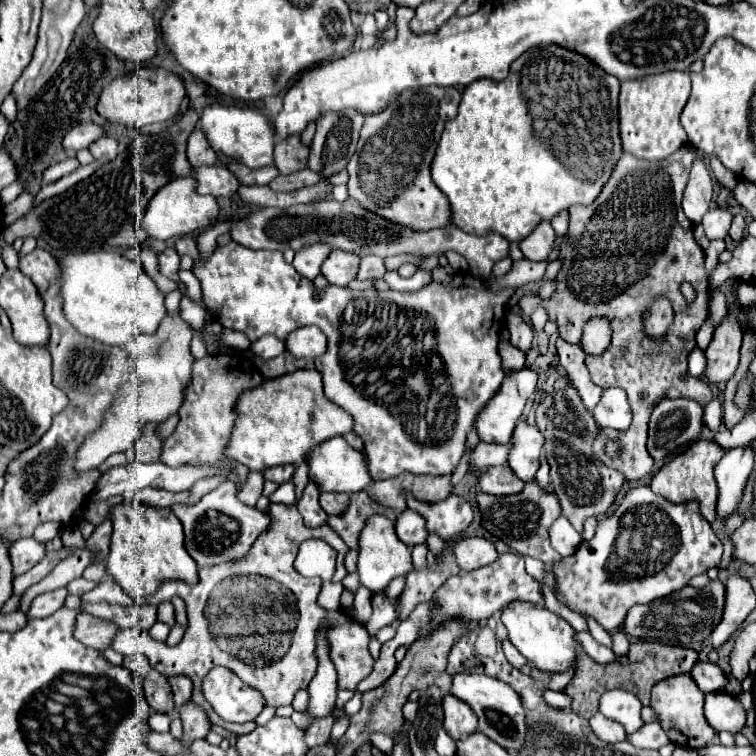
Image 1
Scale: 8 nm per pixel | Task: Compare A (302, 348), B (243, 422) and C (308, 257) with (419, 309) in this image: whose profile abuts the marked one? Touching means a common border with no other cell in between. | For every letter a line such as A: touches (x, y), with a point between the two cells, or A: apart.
A: touches (319, 329)
B: touches (330, 399)
C: touches (299, 273)

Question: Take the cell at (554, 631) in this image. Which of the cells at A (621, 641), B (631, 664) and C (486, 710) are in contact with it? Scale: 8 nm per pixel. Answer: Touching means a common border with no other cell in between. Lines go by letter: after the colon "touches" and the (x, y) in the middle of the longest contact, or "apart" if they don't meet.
A: apart
B: touches (578, 661)
C: apart

